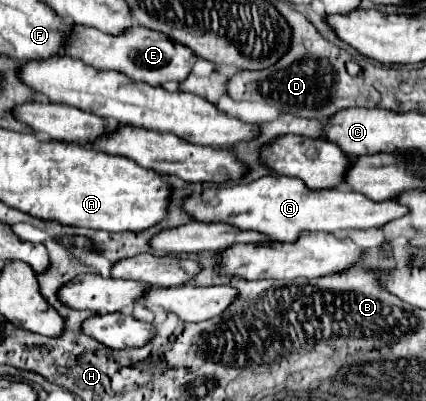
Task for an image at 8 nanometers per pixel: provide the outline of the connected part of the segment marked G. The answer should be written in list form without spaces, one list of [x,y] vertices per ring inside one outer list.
[[[261,177],[253,183],[239,183],[235,187],[217,187],[203,191],[201,199],[187,197],[183,203],[185,211],[193,213],[197,221],[223,221],[239,229],[253,229],[273,237],[275,241],[293,243],[303,231],[345,231],[345,229],[381,229],[393,219],[409,213],[405,205],[397,201],[373,201],[351,189],[309,189],[297,177]]]

